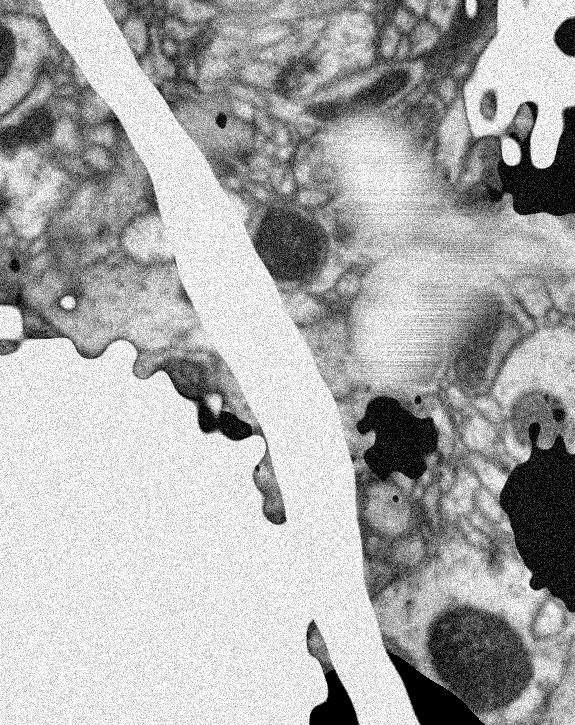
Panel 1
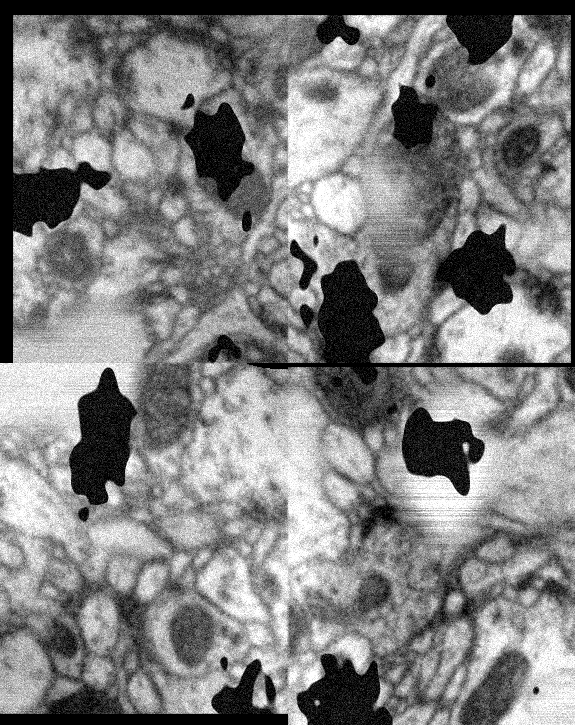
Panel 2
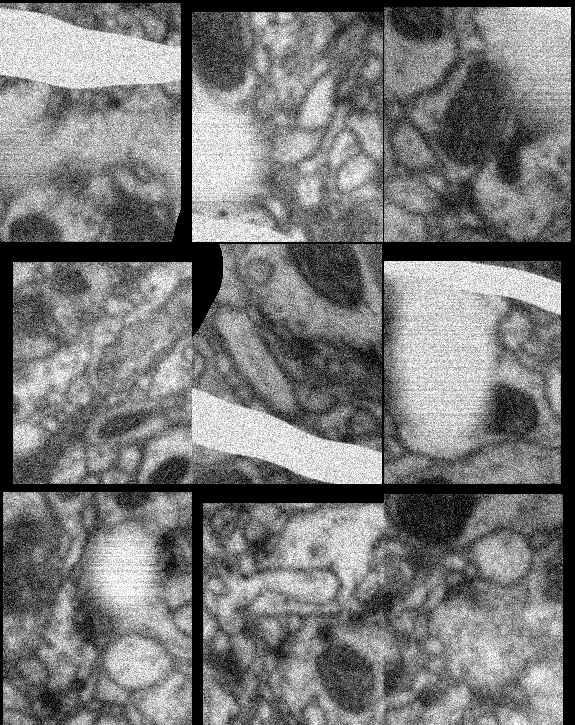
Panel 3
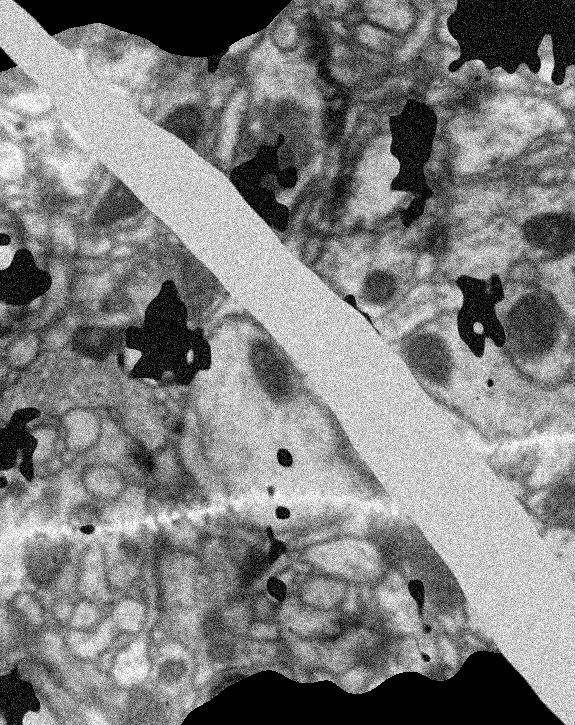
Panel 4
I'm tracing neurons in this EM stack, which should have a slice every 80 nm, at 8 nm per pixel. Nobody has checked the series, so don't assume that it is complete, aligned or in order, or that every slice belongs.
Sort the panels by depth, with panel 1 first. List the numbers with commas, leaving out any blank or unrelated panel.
1, 3, 2, 4

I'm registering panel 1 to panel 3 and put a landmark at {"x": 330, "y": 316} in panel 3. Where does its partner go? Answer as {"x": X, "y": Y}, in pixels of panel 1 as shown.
{"x": 467, "y": 600}

